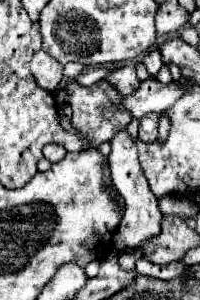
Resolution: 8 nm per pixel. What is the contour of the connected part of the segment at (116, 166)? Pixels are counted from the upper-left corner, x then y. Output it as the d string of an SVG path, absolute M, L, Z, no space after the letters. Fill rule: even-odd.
M122 130L120 134L116 134L112 138L112 152L108 156L108 162L110 162L110 172L112 172L112 184L118 190L118 194L124 198L124 204L126 204L124 218L122 218L118 230L114 232L112 244L118 252L124 252L126 248L138 248L142 242L158 236L160 222L162 222L162 212L158 208L156 196L150 192L148 182L146 182L146 178L140 170L134 138L130 138L126 130Z

